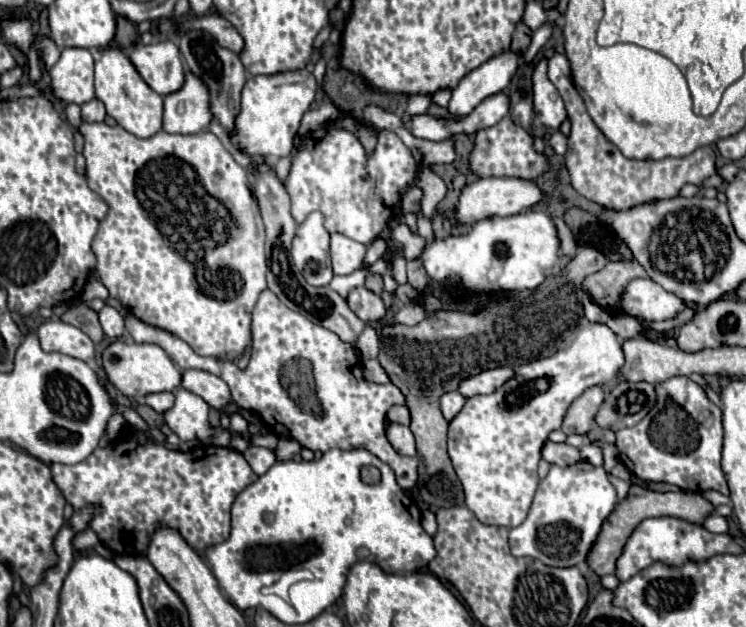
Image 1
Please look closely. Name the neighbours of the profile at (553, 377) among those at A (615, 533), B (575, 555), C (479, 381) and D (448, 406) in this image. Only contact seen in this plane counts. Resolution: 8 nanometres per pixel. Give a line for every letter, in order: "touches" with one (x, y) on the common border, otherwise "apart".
A: apart
B: touches (529, 506)
C: touches (495, 388)
D: touches (458, 411)

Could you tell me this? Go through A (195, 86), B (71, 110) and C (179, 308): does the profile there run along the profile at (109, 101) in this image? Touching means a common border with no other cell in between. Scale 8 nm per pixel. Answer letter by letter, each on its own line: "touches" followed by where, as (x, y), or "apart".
A: touches (162, 112)
B: apart
C: touches (136, 135)

